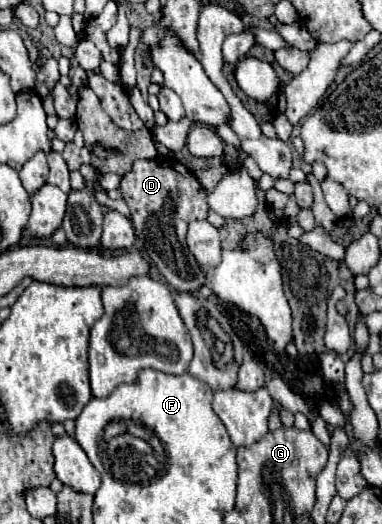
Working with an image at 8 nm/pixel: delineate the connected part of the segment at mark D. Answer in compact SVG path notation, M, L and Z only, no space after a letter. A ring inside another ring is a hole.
M156 157L150 161L134 161L130 173L122 177L122 199L130 209L130 221L140 241L140 251L150 257L156 269L164 275L168 285L180 293L194 293L202 287L202 271L194 263L186 247L186 229L194 219L206 219L208 201L206 189L198 183L194 173L176 161Z

